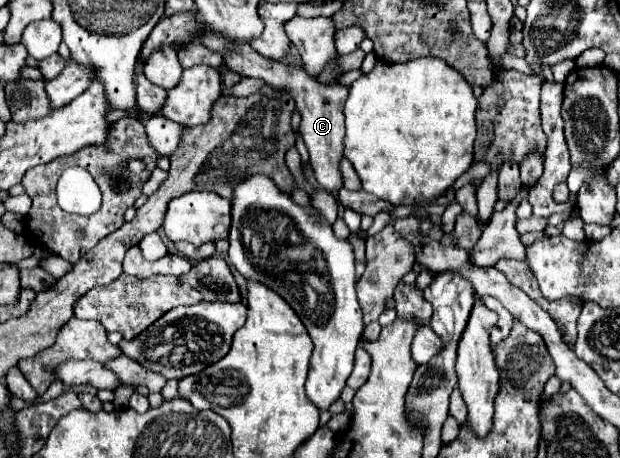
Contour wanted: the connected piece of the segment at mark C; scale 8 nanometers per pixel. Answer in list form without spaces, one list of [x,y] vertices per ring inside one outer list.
[[[202,24],[196,40],[206,46],[212,52],[222,54],[224,64],[234,70],[236,74],[240,74],[242,78],[260,78],[276,88],[284,88],[292,94],[292,98],[296,100],[296,108],[302,114],[302,122],[300,122],[300,134],[304,138],[304,144],[310,152],[310,168],[314,170],[314,178],[316,182],[328,190],[328,192],[338,192],[342,188],[342,174],[338,168],[338,162],[342,158],[342,150],[344,150],[344,102],[348,96],[348,88],[340,86],[340,84],[318,84],[302,66],[290,66],[290,64],[282,64],[282,62],[274,62],[268,60],[264,56],[260,56],[256,50],[252,50],[248,44],[234,44],[228,38],[224,38],[220,32],[214,32],[208,24]]]

